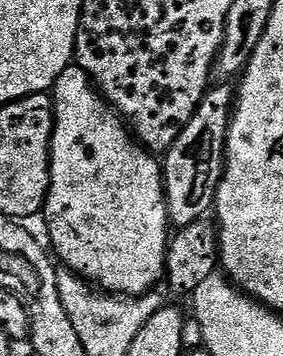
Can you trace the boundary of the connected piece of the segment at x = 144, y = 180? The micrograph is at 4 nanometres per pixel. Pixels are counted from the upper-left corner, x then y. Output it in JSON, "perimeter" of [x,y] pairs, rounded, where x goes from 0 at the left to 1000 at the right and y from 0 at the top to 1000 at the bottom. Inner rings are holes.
{"perimeter":[[[251,180],[212,202],[184,244],[191,281],[191,368],[177,385],[177,525],[163,542],[155,615],[163,646],[177,654],[173,688],[191,688],[187,711],[205,711],[201,733],[230,756],[258,761],[307,795],[329,798],[350,817],[399,829],[498,829],[548,812],[555,792],[576,789],[587,764],[587,697],[608,666],[601,601],[587,590],[587,531],[572,514],[572,469],[562,447],[512,410],[466,385],[463,368],[438,351],[435,334],[382,295],[371,272],[339,250],[318,216],[272,180]]]}

